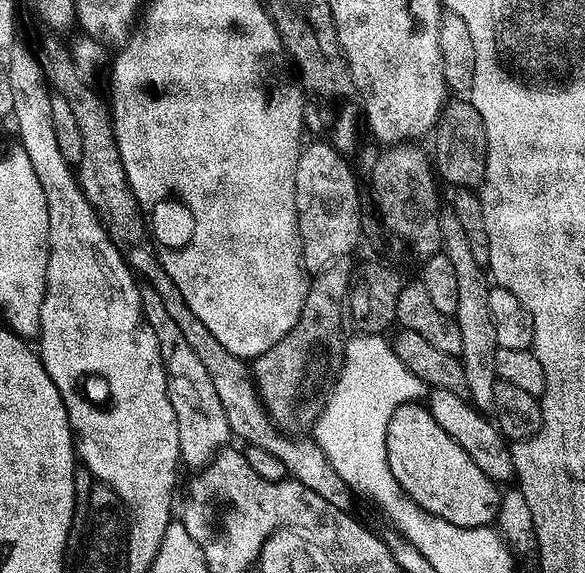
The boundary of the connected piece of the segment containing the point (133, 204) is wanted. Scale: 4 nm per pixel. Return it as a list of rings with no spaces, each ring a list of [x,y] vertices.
[[[48,37],[52,38],[44,38],[40,46],[38,45],[38,57],[49,87],[60,94],[62,100],[66,100],[66,104],[70,104],[71,110],[74,111],[74,121],[78,123],[78,132],[82,132],[82,160],[78,163],[78,177],[82,192],[86,200],[90,200],[97,216],[104,223],[112,243],[120,247],[129,267],[141,279],[144,277],[149,282],[147,285],[150,290],[161,297],[162,304],[170,312],[170,317],[178,323],[182,336],[186,336],[186,341],[190,343],[190,349],[197,354],[198,360],[202,360],[202,365],[206,367],[210,381],[214,384],[214,392],[218,392],[218,400],[222,400],[222,412],[226,412],[226,420],[230,424],[233,435],[237,439],[240,437],[242,443],[264,448],[271,455],[282,460],[291,477],[297,482],[306,484],[310,492],[318,492],[322,500],[330,500],[334,508],[351,511],[352,501],[354,501],[353,492],[346,484],[346,480],[342,480],[342,476],[334,472],[334,464],[326,460],[326,452],[322,452],[322,448],[311,437],[293,436],[272,421],[260,399],[260,392],[250,373],[249,363],[245,359],[234,356],[234,352],[226,352],[226,348],[222,348],[222,344],[218,344],[218,339],[211,334],[210,328],[206,328],[206,324],[202,324],[202,320],[198,320],[198,316],[190,312],[190,304],[186,304],[182,292],[178,292],[178,284],[170,280],[170,275],[162,264],[157,247],[153,245],[154,239],[150,233],[148,219],[140,209],[138,200],[128,183],[114,136],[109,103],[105,99],[103,102],[95,94],[97,91],[78,77],[78,71],[74,69],[71,49],[67,45],[63,46],[56,39],[59,37]]]

